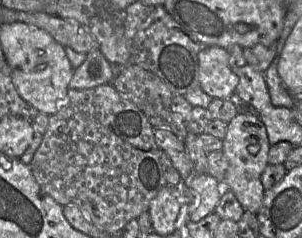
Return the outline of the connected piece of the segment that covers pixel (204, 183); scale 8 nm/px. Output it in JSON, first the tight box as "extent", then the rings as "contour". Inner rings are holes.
{"extent":[183,173,220,222],"contour":[[[192,173],[183,180],[184,185],[200,197],[197,208],[190,214],[190,221],[198,222],[215,212],[220,200],[219,181],[208,174]]]}

